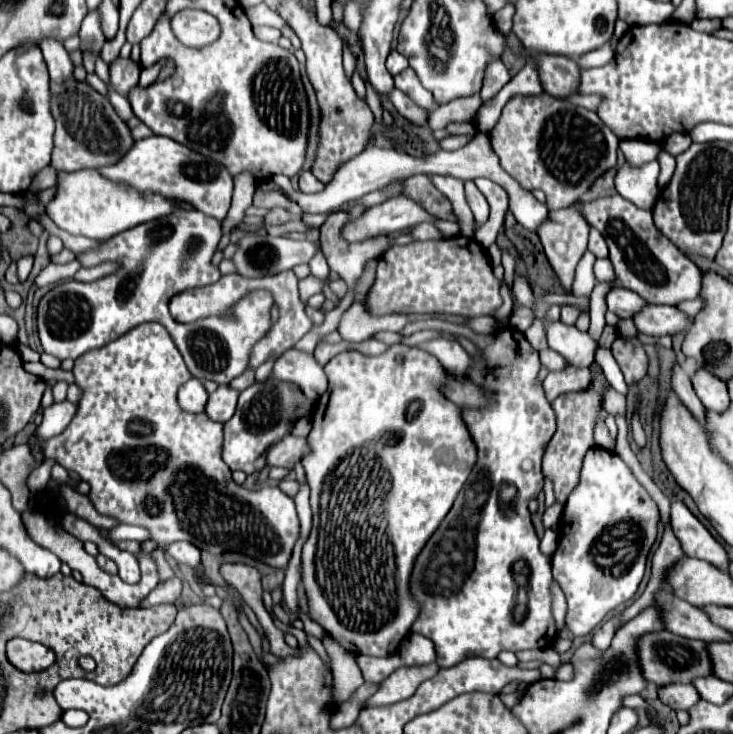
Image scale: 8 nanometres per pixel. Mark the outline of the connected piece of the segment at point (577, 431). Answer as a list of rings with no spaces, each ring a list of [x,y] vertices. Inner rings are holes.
[[[602,372],[592,374],[590,386],[586,390],[578,392],[568,392],[560,394],[552,402],[552,410],[556,414],[556,432],[546,448],[544,460],[542,460],[542,474],[548,478],[554,486],[554,496],[560,504],[566,502],[570,492],[578,486],[580,482],[580,470],[582,470],[582,460],[590,448],[594,448],[594,428],[598,420],[606,420],[608,412],[604,410],[604,392],[608,388],[608,380]]]

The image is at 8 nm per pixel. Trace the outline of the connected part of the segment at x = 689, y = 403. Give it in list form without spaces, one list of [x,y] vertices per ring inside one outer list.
[[[674,366],[674,372],[672,372],[672,386],[674,386],[674,392],[678,394],[680,402],[692,412],[692,416],[700,422],[700,426],[706,424],[706,408],[700,404],[694,388],[692,388],[692,382],[690,378],[682,372],[680,366]]]

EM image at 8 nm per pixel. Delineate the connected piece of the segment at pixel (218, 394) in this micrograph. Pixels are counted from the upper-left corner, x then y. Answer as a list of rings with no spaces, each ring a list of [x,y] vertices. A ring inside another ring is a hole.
[[[218,386],[218,390],[210,394],[204,412],[214,422],[226,422],[236,410],[236,400],[238,400],[236,390],[230,390],[228,386]]]

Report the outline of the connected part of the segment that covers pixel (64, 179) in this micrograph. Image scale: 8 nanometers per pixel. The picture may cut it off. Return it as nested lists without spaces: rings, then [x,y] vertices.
[[[78,170],[78,172],[58,172],[58,192],[56,198],[46,206],[52,222],[74,236],[86,236],[98,242],[106,242],[112,236],[130,230],[142,222],[156,220],[160,216],[170,214],[172,206],[180,204],[190,210],[188,202],[166,200],[166,198],[142,198],[134,194],[134,190],[122,190],[122,186],[114,186],[114,182],[106,182],[96,170]]]

